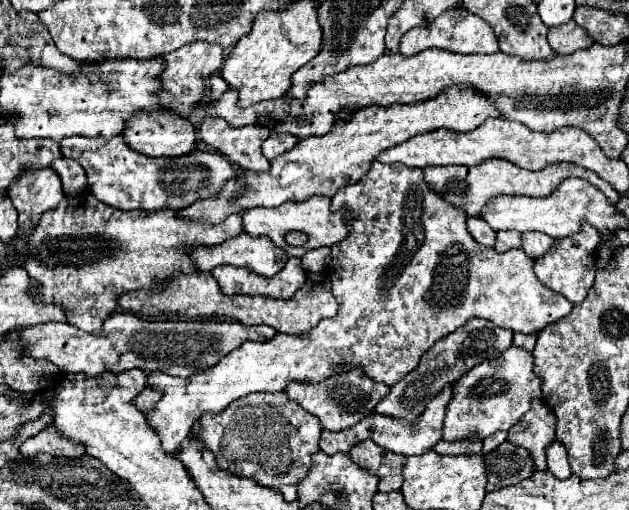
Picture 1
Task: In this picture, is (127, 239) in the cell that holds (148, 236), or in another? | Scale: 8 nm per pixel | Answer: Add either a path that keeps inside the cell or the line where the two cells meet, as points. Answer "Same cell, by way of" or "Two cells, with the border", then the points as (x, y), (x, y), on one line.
Same cell, by way of (137, 235)

